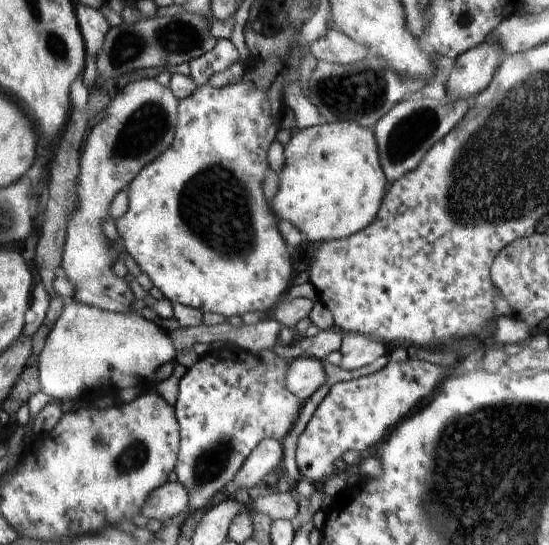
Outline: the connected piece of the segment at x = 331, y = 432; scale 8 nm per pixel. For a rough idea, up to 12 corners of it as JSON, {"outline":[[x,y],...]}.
{"outline":[[388,360],[335,383],[299,436],[321,486],[434,395],[442,367]]}

